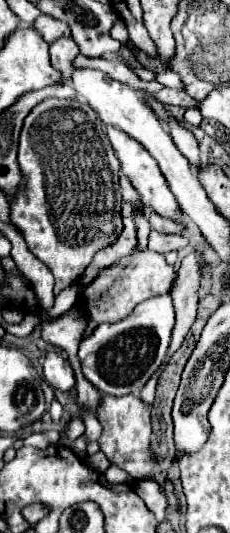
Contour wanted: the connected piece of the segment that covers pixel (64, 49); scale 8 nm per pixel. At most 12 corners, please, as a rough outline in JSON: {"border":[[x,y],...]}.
{"border":[[69,36],[49,46],[55,68],[71,78],[79,46]]}

